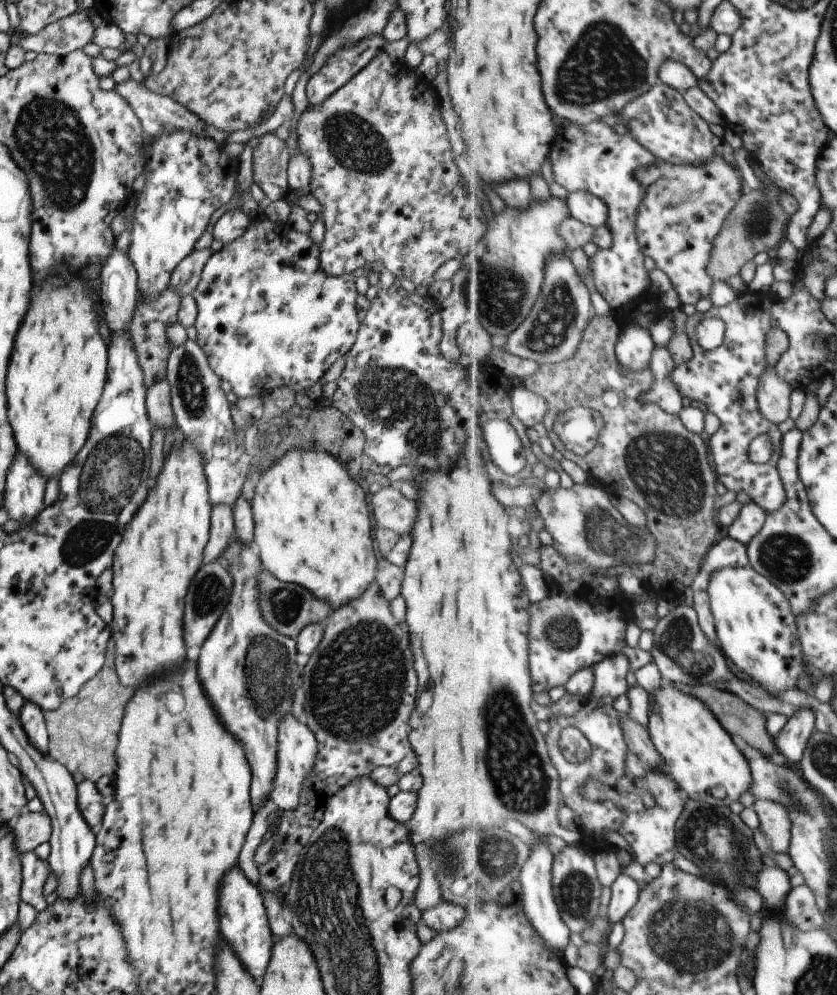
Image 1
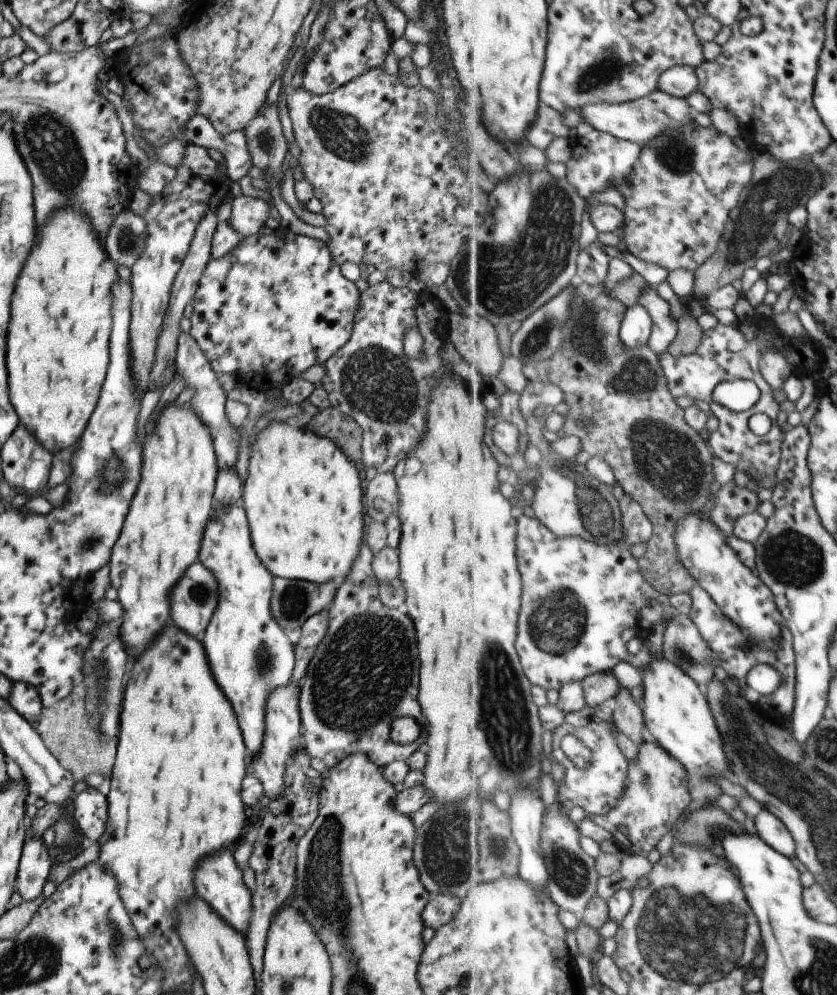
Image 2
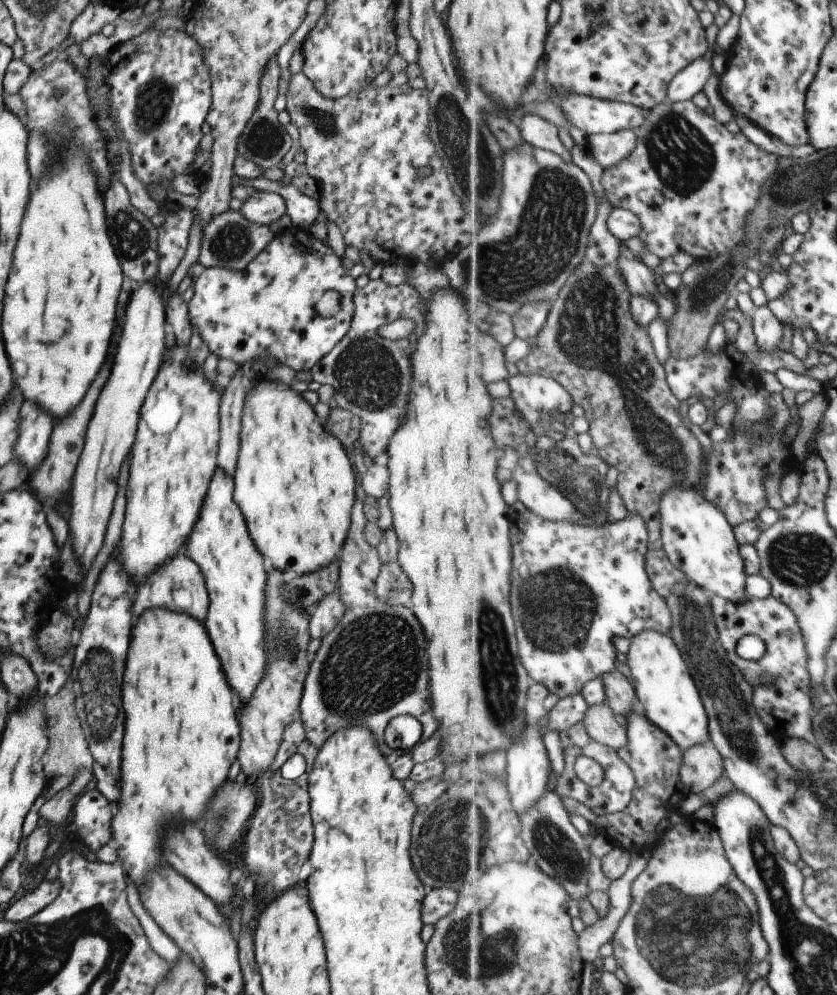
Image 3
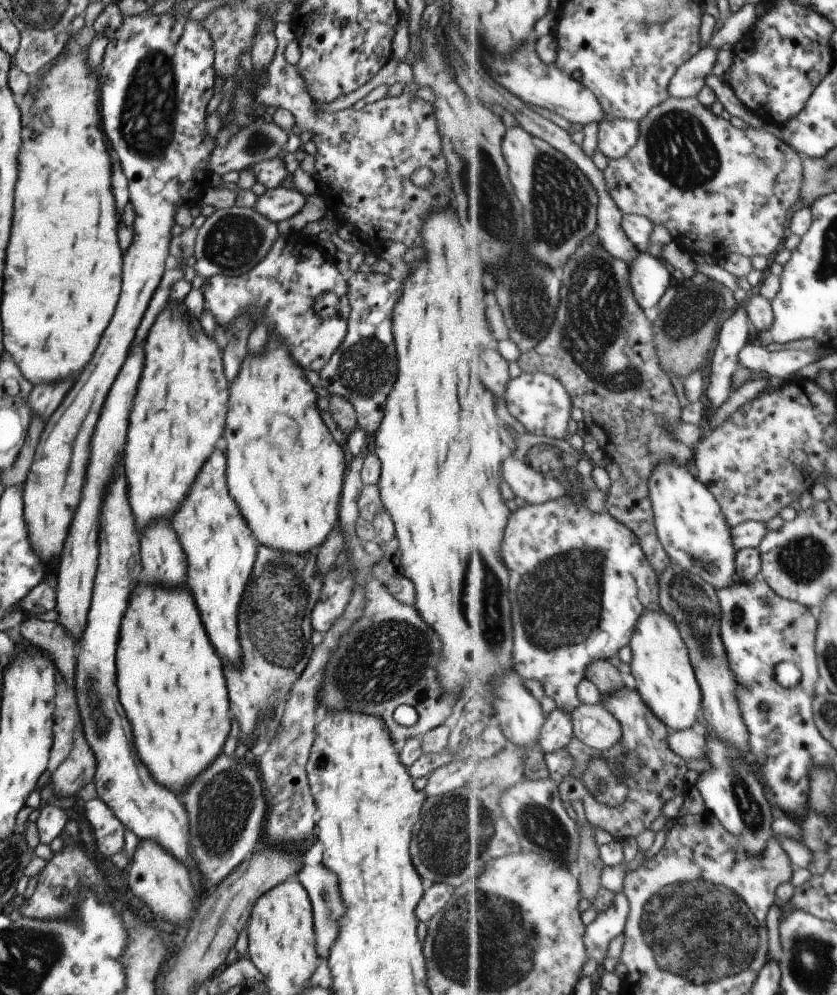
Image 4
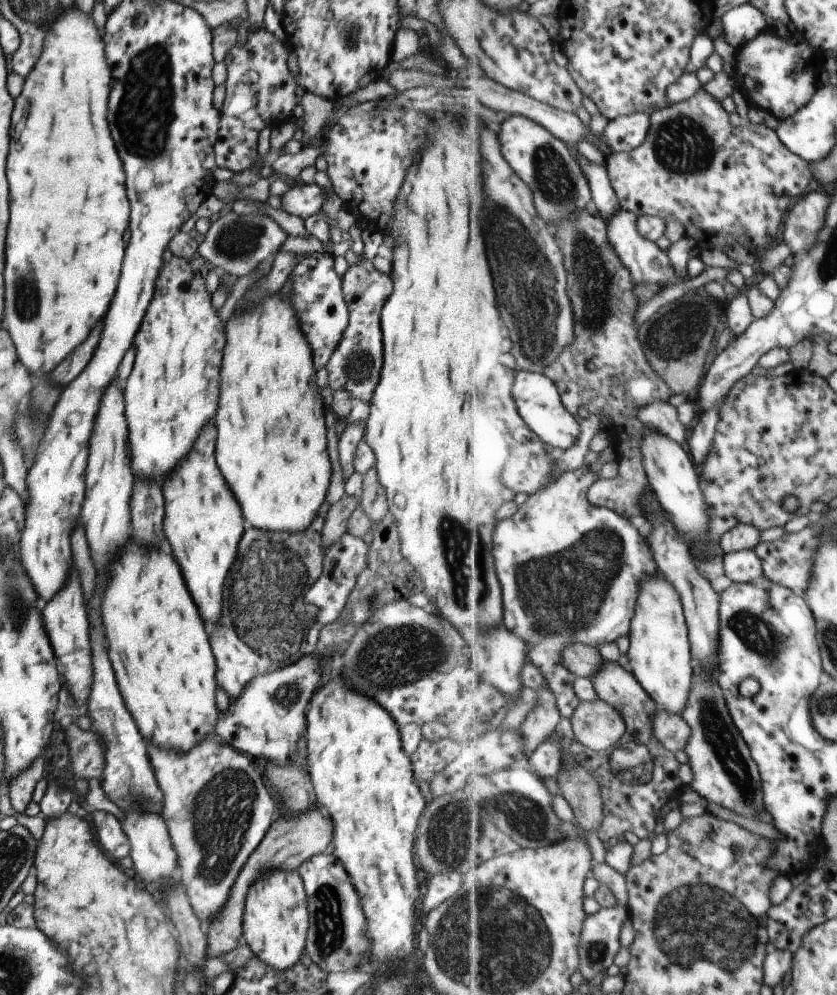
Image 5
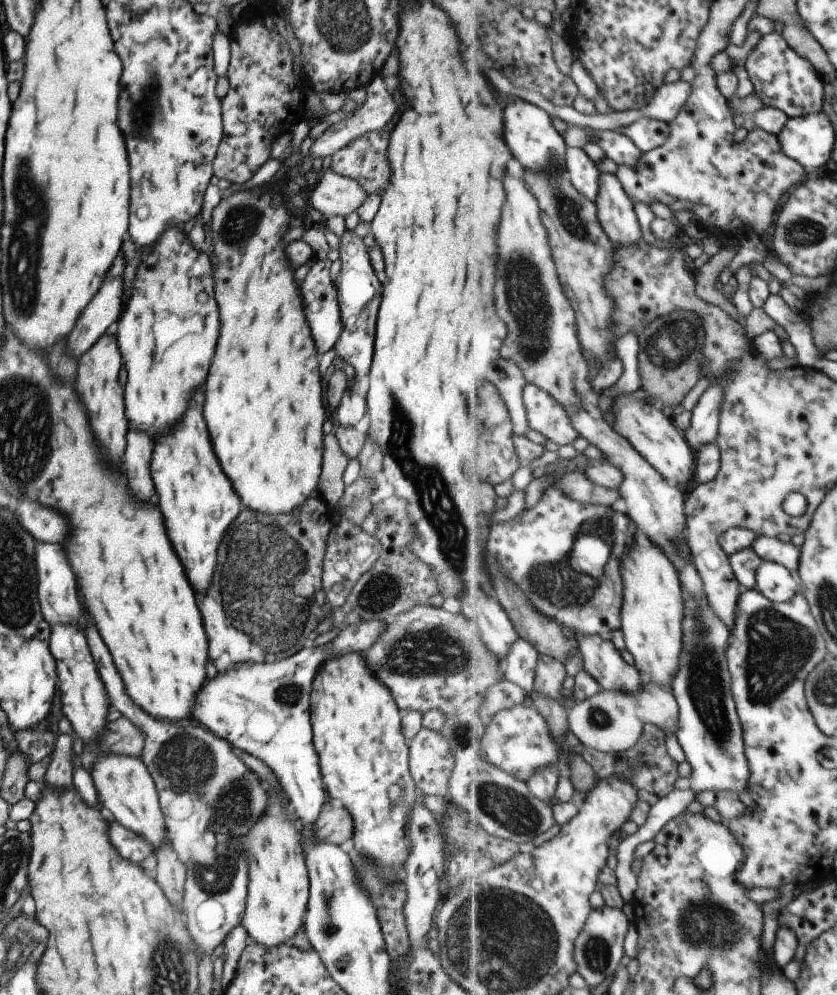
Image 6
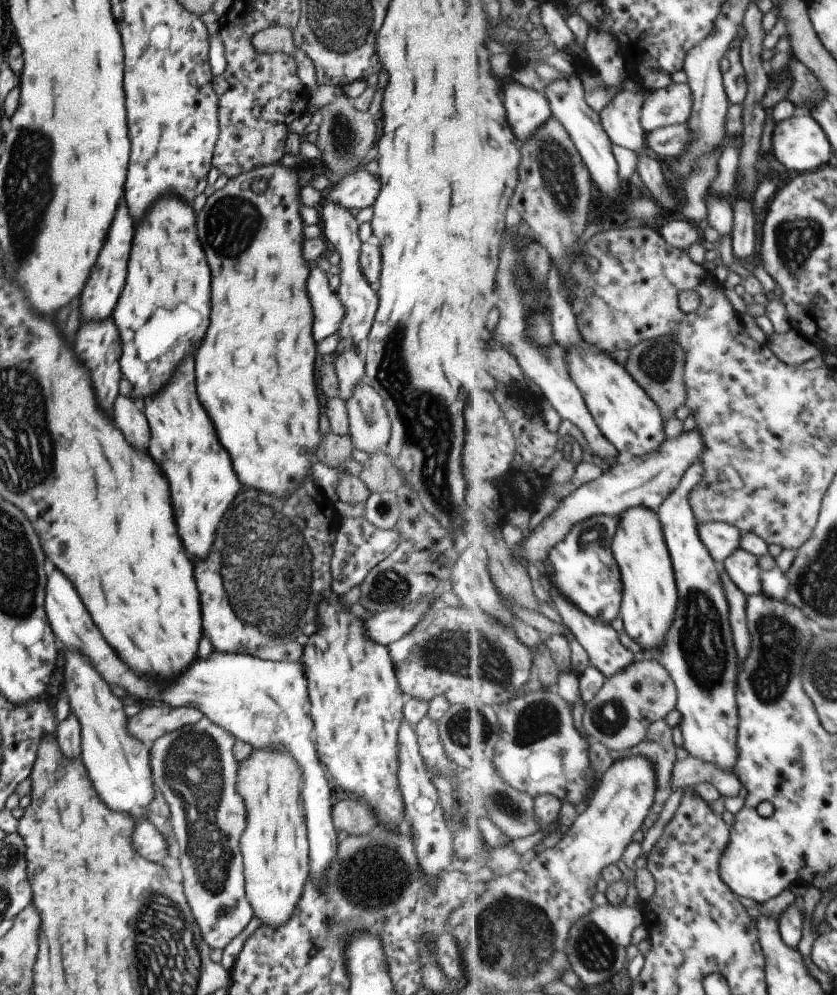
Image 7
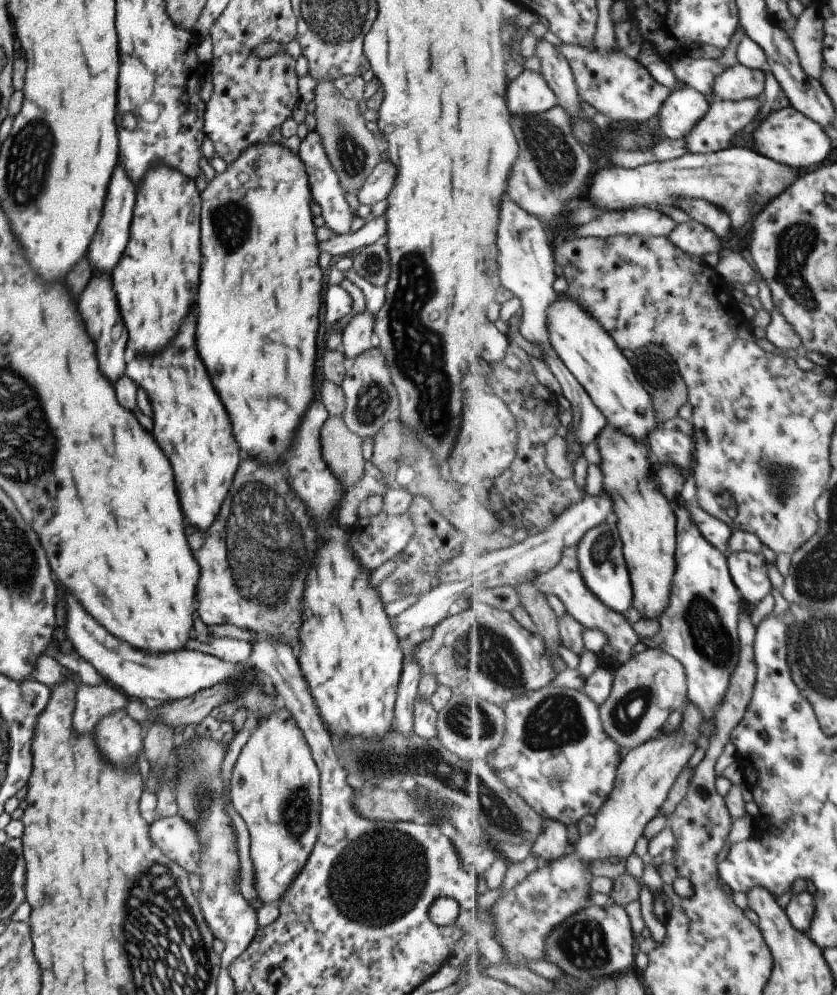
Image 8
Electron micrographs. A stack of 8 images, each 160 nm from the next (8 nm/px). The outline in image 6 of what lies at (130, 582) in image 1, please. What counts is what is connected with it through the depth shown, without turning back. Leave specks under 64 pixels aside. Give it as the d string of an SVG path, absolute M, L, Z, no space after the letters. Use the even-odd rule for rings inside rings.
M170 226L151 246L149 254L139 262L135 272L133 288L129 300L125 298L125 310L117 322L115 342L121 352L123 368L127 370L125 382L125 416L133 428L149 436L167 432L183 414L185 402L195 386L201 386L213 356L213 346L217 340L217 306L213 298L213 271L211 261L204 251L196 250L182 228ZM175 314L180 318L189 318L199 314L203 328L195 336L185 336L183 344L176 344L167 350L161 362L151 362L153 356L153 332L151 322L155 316Z

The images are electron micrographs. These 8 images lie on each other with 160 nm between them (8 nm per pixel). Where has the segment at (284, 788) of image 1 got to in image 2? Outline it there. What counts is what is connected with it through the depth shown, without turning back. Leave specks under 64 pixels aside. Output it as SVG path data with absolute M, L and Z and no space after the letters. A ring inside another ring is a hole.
M287 683L270 690L264 706L264 729L261 744L256 757L247 759L245 772L252 774L261 783L263 793L267 798L274 799L283 790L284 762L301 747L302 734L300 718L298 713L298 694L300 685L298 683Z

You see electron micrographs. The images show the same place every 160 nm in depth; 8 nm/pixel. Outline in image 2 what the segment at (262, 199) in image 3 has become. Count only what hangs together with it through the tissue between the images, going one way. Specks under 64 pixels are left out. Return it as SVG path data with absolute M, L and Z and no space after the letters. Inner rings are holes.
M242 194L229 200L231 201L231 215L227 222L233 230L242 237L259 233L260 228L269 218L271 202Z

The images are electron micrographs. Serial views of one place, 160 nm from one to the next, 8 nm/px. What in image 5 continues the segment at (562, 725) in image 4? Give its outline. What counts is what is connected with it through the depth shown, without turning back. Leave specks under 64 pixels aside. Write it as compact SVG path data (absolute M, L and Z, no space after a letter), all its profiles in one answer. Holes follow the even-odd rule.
M551 736L543 741L528 758L528 770L543 782L549 777L557 778L562 766L563 751L556 738Z

